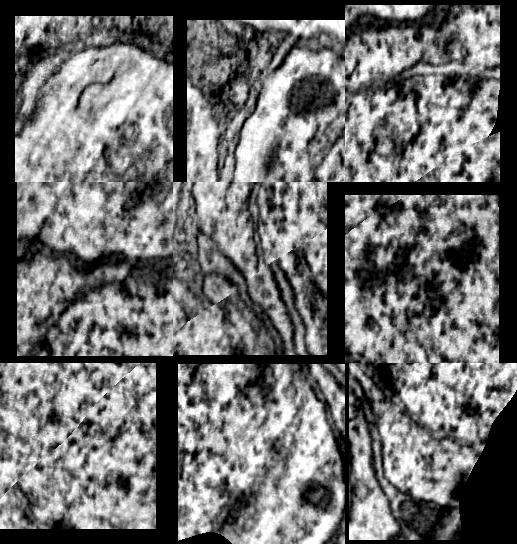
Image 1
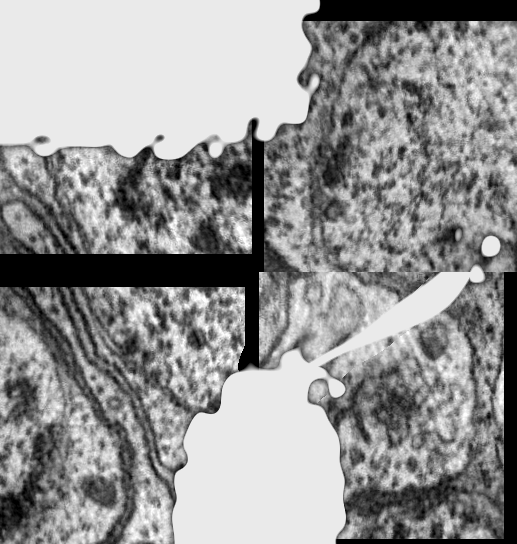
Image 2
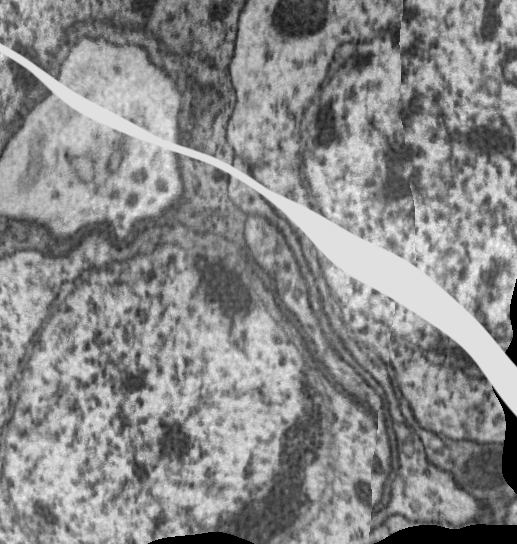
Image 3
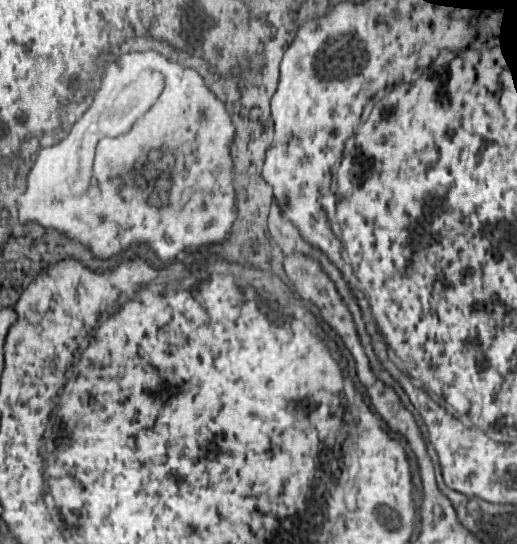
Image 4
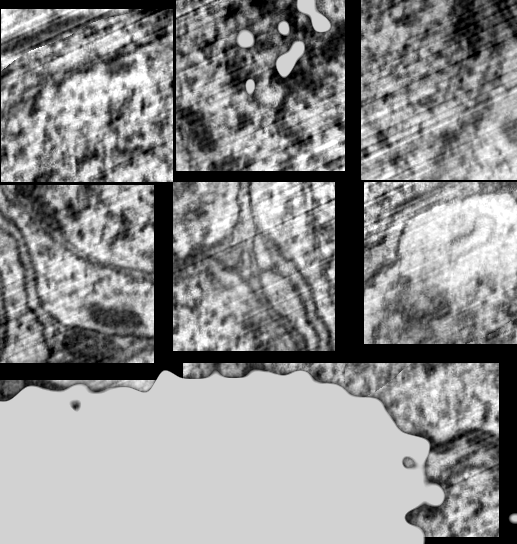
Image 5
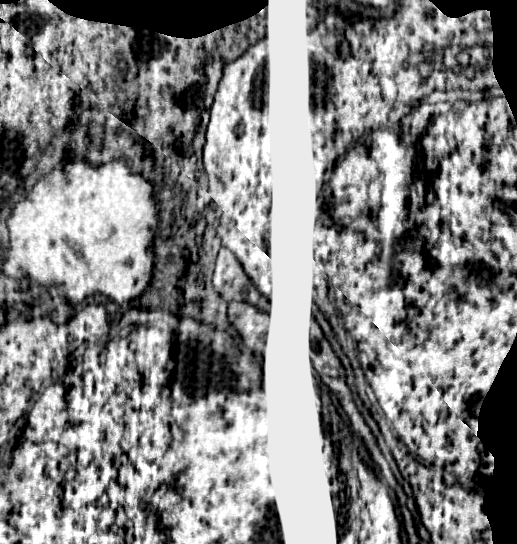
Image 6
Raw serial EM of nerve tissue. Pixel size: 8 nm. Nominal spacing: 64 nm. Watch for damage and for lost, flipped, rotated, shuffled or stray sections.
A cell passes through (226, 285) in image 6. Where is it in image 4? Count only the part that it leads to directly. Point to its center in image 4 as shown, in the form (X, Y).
(288, 238)

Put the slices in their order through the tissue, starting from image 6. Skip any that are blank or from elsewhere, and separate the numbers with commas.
6, 3, 4, 2, 1, 5

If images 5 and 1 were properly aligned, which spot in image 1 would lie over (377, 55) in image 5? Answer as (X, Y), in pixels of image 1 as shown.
(144, 390)

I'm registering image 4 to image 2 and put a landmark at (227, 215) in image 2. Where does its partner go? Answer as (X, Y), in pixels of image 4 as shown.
(503, 274)

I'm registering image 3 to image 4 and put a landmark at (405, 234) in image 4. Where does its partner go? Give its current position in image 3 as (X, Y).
(374, 186)

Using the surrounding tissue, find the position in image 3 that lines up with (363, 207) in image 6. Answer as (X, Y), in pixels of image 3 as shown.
(361, 119)

